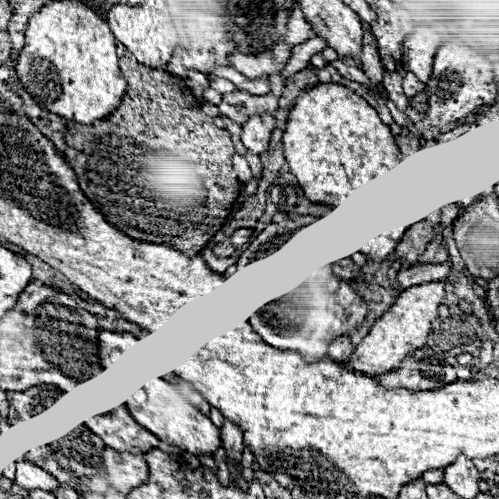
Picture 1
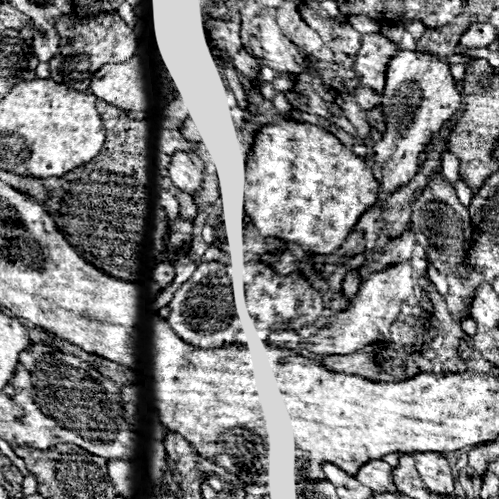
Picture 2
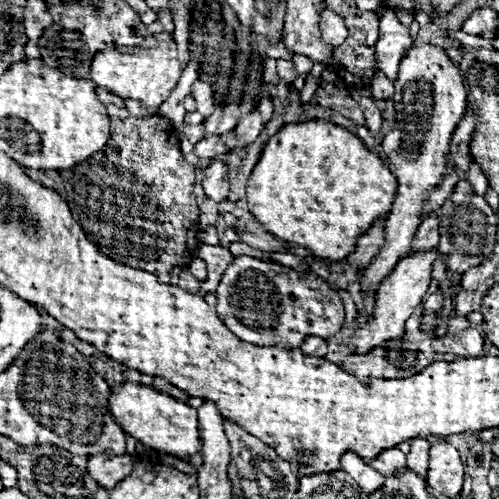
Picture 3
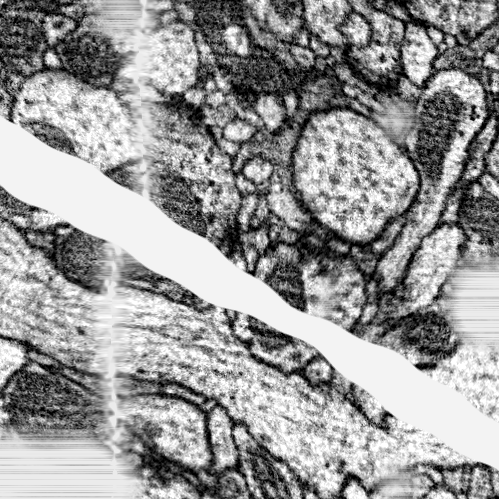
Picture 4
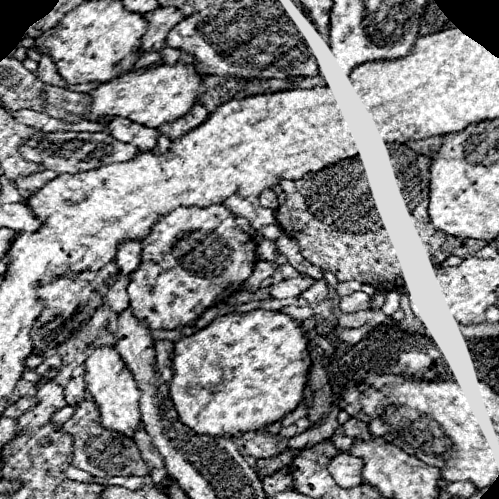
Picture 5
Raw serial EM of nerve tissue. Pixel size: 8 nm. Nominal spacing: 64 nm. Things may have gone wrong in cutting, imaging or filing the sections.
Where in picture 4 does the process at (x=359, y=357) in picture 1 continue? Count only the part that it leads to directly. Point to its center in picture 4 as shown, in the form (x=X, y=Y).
(x=435, y=263)

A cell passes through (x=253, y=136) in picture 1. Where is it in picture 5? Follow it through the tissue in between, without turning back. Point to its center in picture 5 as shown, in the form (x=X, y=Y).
(x=313, y=293)

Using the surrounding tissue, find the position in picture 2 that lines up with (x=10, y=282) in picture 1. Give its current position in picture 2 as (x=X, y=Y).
(x=0, y=348)

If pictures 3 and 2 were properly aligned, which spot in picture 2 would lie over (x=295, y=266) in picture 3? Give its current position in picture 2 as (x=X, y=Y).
(x=278, y=261)

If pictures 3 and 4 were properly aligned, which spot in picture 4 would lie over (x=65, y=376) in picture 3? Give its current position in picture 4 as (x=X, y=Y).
(x=59, y=405)

